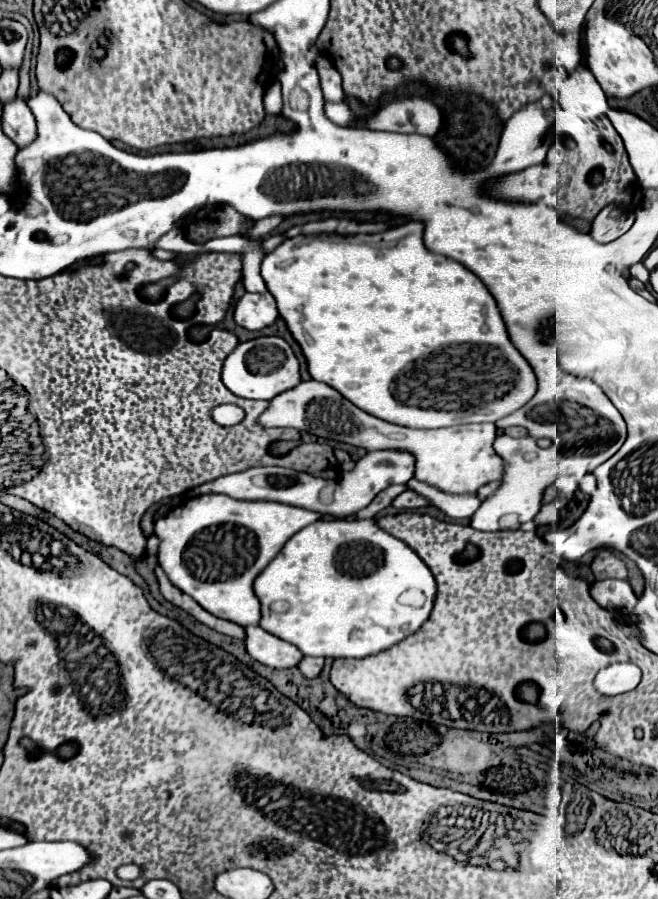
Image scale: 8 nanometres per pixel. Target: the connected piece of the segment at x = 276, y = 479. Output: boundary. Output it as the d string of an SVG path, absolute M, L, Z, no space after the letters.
M376 450L376 452L368 452L364 458L360 458L352 470L342 472L334 484L332 484L332 480L316 478L306 472L266 466L266 468L250 468L244 472L220 476L212 482L206 482L206 484L194 488L190 494L198 496L198 494L220 492L220 494L228 494L236 500L274 500L274 502L314 510L324 516L348 518L348 516L356 514L358 510L362 510L364 506L368 506L390 484L406 484L408 480L412 480L414 468L416 468L414 456L410 452Z

